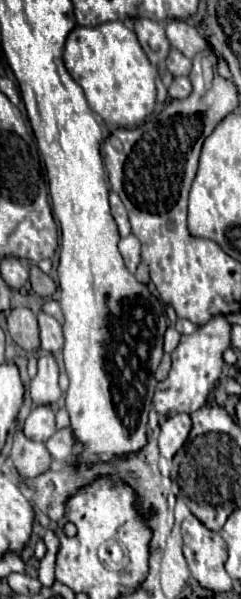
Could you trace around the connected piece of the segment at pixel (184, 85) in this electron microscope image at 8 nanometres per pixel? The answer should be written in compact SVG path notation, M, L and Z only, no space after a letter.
M188 76L174 78L174 82L172 82L170 88L176 90L176 94L174 94L174 96L170 94L170 98L186 98L186 96L192 92L192 84L190 84L190 78L188 78Z

